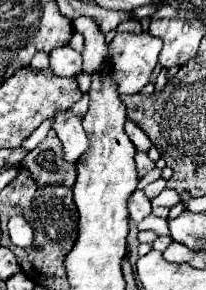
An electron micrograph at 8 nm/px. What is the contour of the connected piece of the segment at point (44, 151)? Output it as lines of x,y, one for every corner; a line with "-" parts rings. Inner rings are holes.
54,130
48,132
38,148
26,154
22,168
26,168
38,180
38,184
58,184
72,188
76,180
76,166
64,160
62,144

